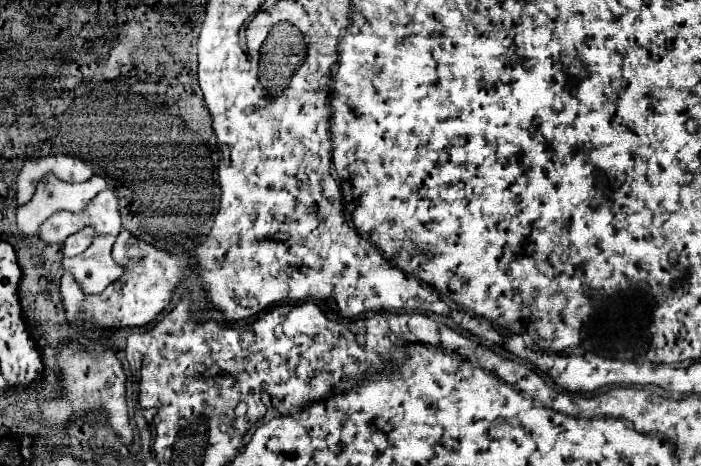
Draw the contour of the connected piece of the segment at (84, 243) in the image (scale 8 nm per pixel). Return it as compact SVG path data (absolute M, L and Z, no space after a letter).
M85 227L84 231L80 231L76 235L70 235L64 241L64 257L74 257L74 255L80 255L82 251L86 251L90 247L93 237L94 233L91 227Z

